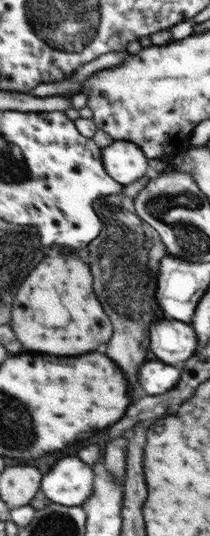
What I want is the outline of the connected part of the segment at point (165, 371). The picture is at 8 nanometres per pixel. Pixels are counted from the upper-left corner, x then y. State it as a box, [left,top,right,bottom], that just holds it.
[139,357,181,394]

